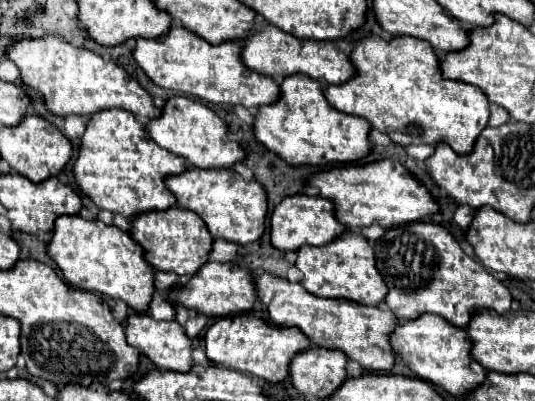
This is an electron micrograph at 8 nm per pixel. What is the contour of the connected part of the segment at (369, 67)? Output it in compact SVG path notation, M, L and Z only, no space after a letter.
M365 37L355 43L351 53L357 75L345 85L329 85L325 89L325 97L329 103L341 113L357 115L367 119L377 131L383 131L391 137L393 143L407 145L439 145L447 143L455 153L469 155L481 131L489 121L489 101L481 89L473 89L473 85L457 85L455 81L445 81L439 69L439 57L433 47L421 39L413 37L393 37L385 41L381 37Z

